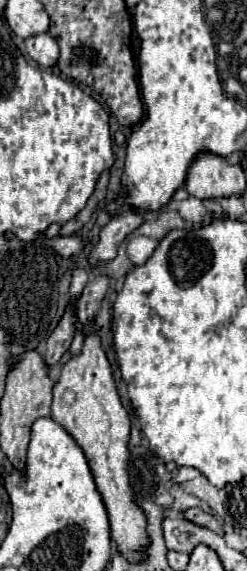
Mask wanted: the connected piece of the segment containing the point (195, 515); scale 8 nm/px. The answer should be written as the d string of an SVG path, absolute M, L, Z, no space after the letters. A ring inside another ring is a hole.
M197 507L187 509L187 511L183 513L183 517L189 519L189 521L195 521L197 525L203 525L203 527L207 527L207 529L211 529L211 531L223 535L223 527L221 527L221 523L219 523L211 513L205 513L203 509L197 509Z

